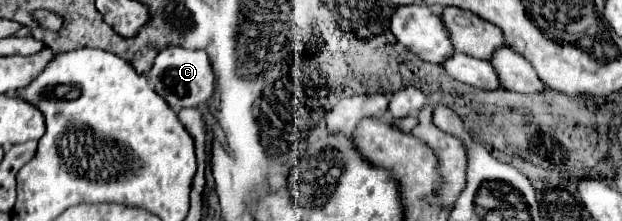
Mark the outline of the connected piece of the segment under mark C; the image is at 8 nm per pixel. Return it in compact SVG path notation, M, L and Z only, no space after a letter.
M166 47L158 53L152 69L148 71L148 79L154 85L154 91L170 105L170 107L196 107L206 103L214 93L214 71L204 51L182 49L182 47Z

